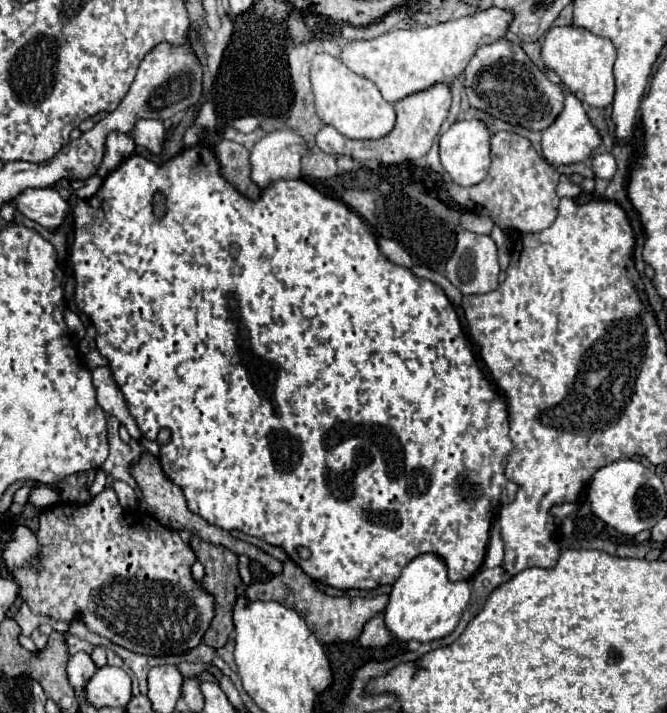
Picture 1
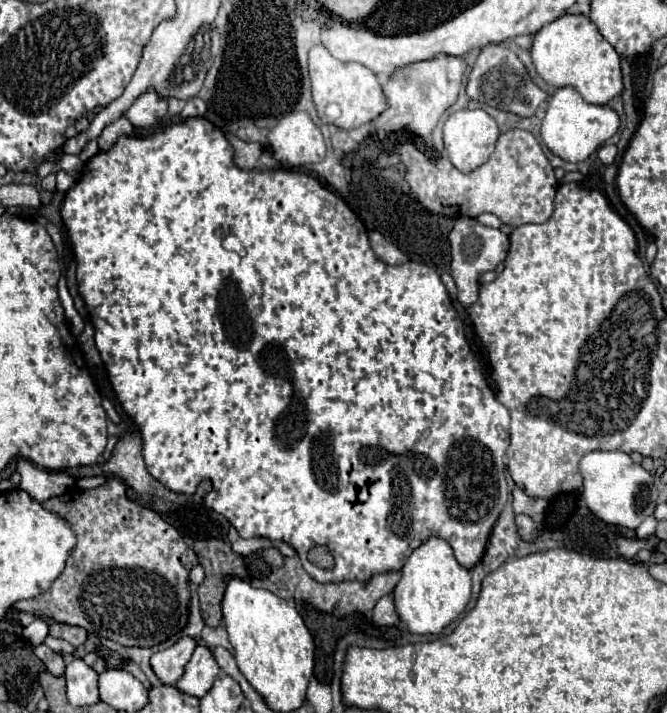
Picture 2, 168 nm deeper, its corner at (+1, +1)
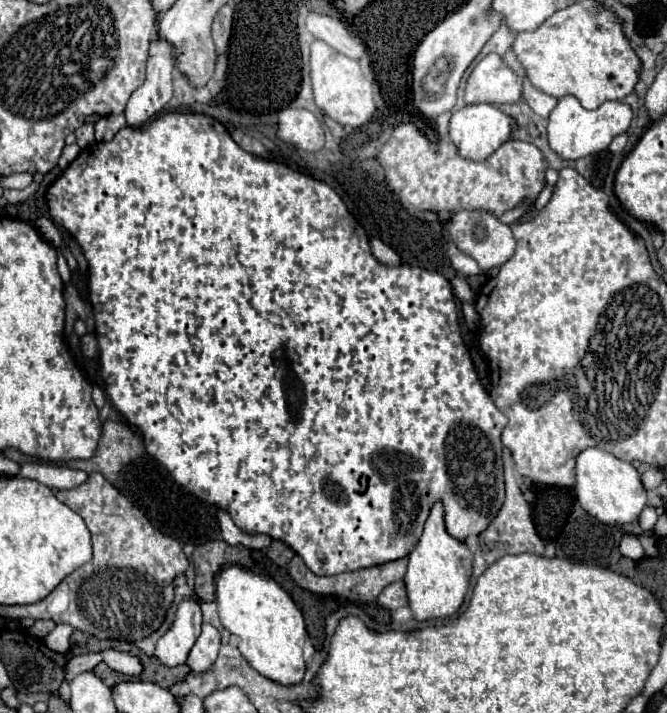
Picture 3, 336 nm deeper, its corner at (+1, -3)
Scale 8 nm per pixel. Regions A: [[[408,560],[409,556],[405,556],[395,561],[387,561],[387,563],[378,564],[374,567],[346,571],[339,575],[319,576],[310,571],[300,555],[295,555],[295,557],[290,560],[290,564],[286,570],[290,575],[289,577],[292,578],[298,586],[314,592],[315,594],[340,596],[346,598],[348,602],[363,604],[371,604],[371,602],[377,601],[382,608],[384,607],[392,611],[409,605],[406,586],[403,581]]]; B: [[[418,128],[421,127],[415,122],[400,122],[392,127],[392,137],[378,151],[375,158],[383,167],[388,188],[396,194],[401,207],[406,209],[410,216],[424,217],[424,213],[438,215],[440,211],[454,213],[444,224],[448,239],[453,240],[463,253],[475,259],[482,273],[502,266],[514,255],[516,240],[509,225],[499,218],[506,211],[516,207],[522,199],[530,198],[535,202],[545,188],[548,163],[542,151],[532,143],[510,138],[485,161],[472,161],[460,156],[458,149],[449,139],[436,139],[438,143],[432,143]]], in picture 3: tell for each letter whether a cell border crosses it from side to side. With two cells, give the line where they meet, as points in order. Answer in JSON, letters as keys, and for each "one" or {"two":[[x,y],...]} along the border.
{"A":{"two":[[402,580],[398,579],[390,582],[377,595],[376,600]]},"B":{"two":[[454,214],[459,210],[482,208],[494,213],[498,218]]}}

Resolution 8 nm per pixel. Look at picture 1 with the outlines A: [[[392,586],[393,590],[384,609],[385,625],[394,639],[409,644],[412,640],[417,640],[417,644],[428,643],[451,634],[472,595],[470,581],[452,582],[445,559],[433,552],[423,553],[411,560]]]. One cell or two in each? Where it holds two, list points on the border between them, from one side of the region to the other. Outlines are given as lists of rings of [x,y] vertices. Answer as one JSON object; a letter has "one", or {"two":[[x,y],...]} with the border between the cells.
{"A":"one"}

